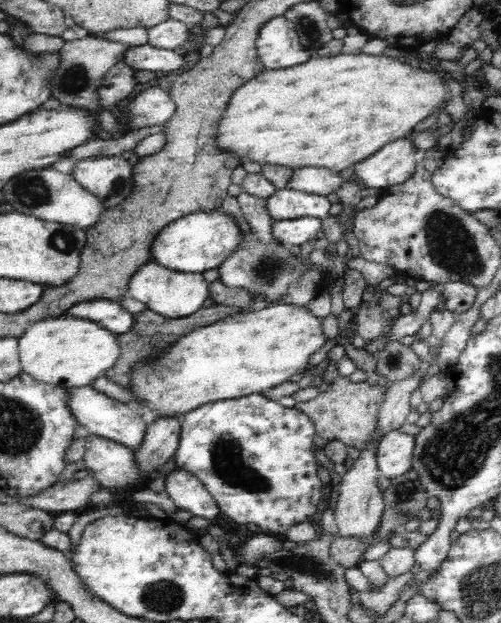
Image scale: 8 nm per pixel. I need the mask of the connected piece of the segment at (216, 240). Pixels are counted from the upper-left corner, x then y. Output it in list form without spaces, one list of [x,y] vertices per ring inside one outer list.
[[[221,208],[218,210],[197,210],[193,214],[183,215],[163,230],[154,238],[151,246],[151,261],[158,262],[169,270],[179,272],[203,273],[211,268],[218,268],[231,253],[239,248],[243,231],[235,219]]]

